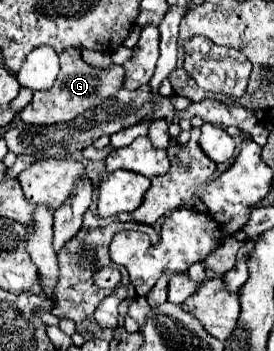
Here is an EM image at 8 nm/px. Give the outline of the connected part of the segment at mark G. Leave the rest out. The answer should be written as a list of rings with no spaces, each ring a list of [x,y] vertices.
[[[74,49],[60,53],[60,75],[52,89],[48,91],[34,91],[32,101],[22,109],[20,119],[28,125],[54,125],[54,123],[68,123],[76,119],[90,107],[98,107],[98,103],[114,97],[122,89],[124,67],[112,63],[108,69],[96,69],[88,65],[82,55]]]

